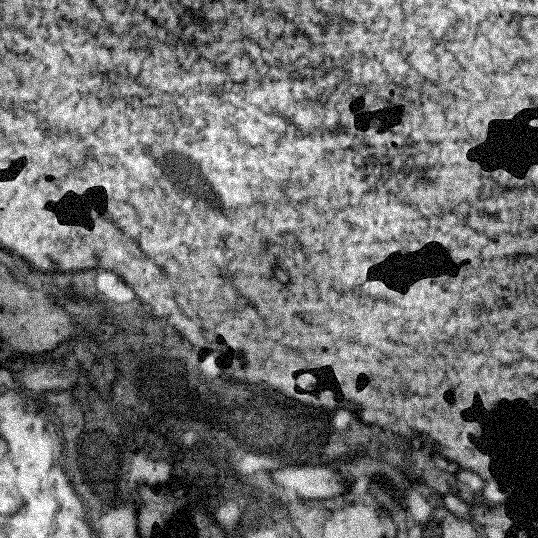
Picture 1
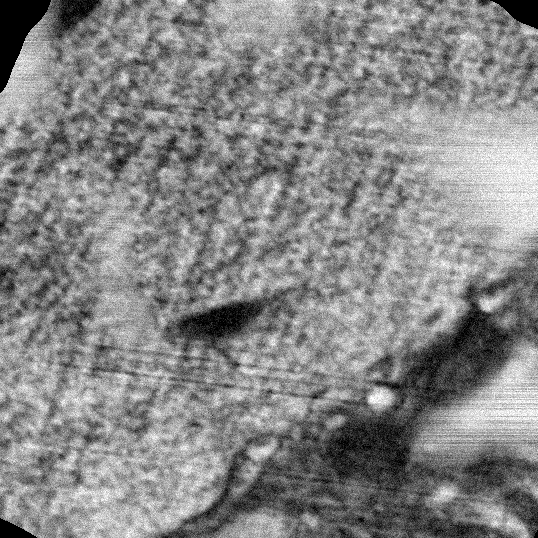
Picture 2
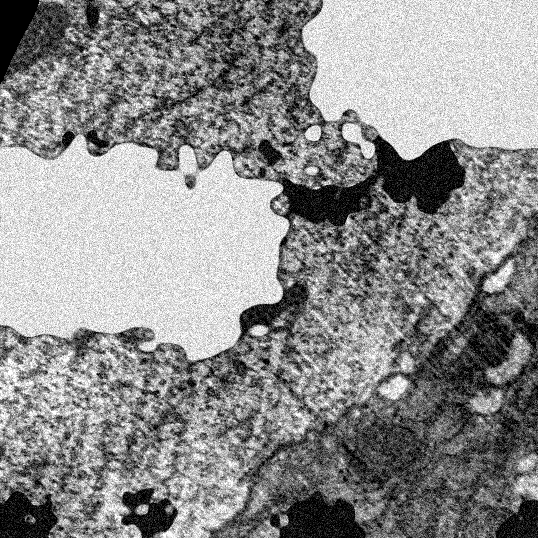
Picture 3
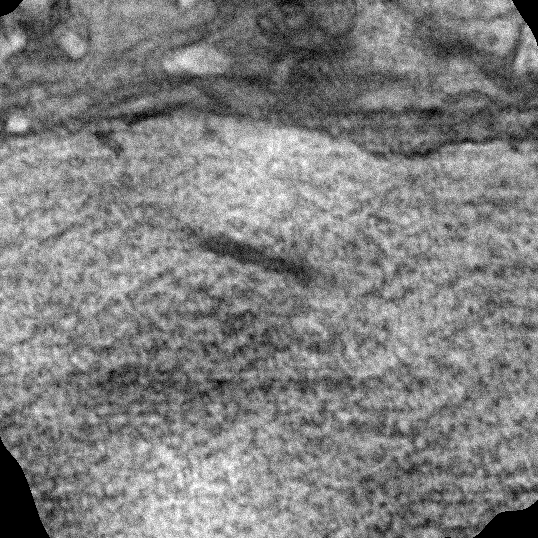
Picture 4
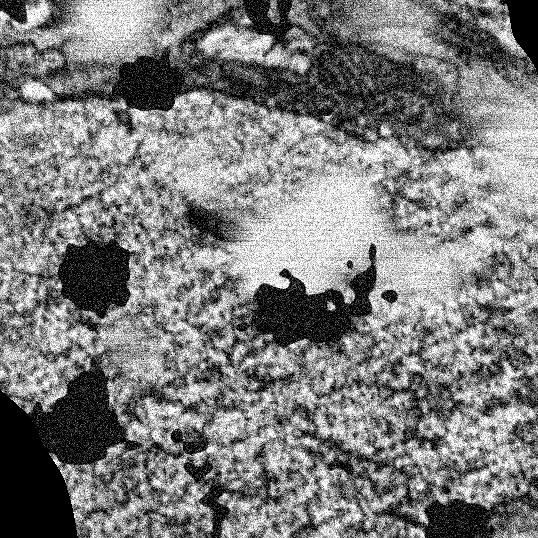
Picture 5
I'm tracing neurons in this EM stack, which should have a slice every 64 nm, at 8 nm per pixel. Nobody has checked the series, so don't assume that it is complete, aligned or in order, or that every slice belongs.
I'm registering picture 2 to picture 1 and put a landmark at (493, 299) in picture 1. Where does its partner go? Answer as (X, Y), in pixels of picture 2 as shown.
(442, 112)

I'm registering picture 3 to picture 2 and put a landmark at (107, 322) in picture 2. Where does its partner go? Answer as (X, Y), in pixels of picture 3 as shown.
(111, 341)

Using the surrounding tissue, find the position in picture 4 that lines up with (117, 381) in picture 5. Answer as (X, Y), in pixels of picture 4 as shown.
(121, 402)

